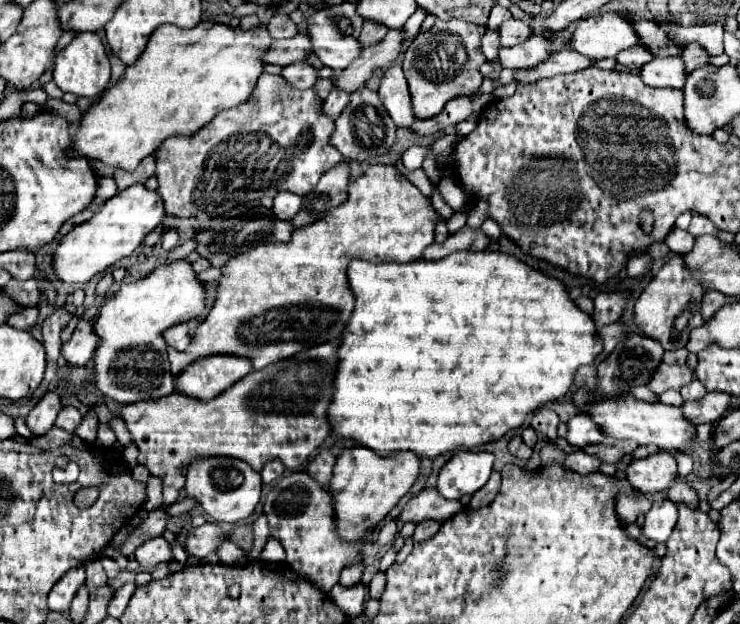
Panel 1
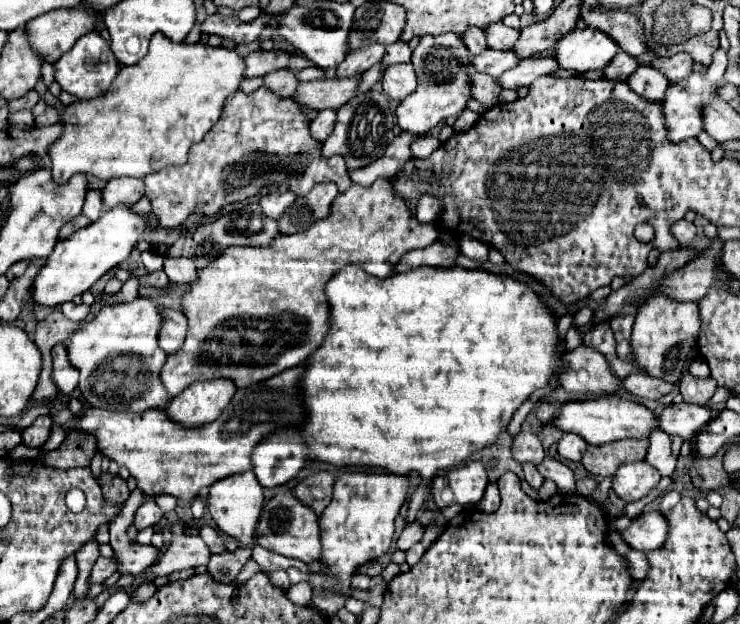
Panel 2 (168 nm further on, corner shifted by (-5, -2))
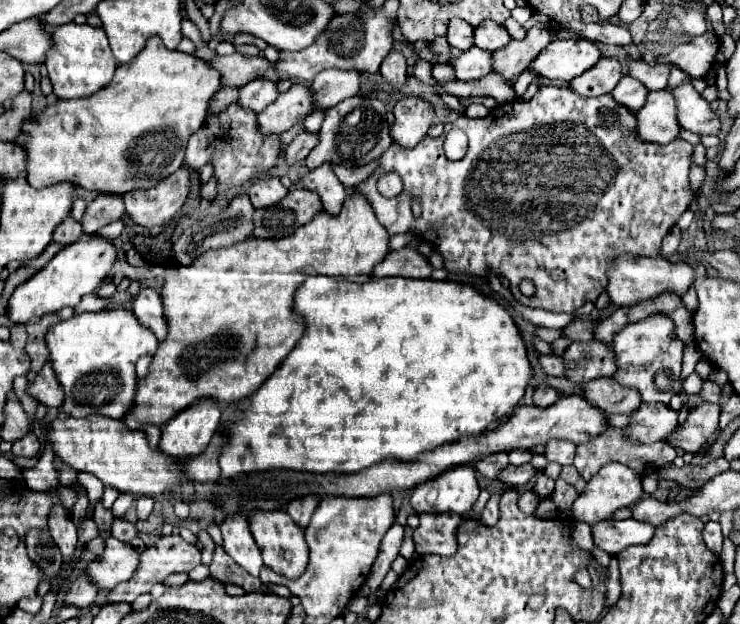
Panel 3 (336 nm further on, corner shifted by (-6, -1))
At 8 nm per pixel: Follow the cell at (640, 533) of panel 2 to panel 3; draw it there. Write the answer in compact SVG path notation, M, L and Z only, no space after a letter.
M633 517L623 521L609 519L593 525L597 547L611 555L619 555L625 547L631 547L631 545L649 543L653 533L655 533L655 527L651 523L641 523Z

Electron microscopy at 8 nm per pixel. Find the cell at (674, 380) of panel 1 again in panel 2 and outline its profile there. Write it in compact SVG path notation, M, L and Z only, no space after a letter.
M644 374L626 376L622 386L628 394L632 394L636 400L642 400L642 402L658 400L658 398L670 394L670 390L672 390L672 384L668 384L664 380L658 380L658 378L644 376Z

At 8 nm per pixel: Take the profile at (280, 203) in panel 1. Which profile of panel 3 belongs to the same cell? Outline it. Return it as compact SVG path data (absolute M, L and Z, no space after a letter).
M277 177L271 179L257 179L251 187L249 187L249 199L253 203L255 209L265 209L265 207L275 207L277 203L281 203L281 199L287 195L289 191L281 185L281 181Z

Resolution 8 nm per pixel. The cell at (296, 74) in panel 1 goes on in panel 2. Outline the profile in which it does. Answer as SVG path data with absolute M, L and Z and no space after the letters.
M284 68L284 70L276 70L276 72L270 72L270 74L264 74L264 86L266 86L270 92L274 92L276 96L282 96L282 98L294 94L298 84L300 84L300 82L296 80L294 72L290 72L290 70L286 70L286 68Z

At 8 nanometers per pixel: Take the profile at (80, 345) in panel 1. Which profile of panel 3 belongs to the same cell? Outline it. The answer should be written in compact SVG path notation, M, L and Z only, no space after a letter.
M51 363L41 369L37 379L29 385L29 393L47 407L61 407L63 405L63 389L59 385L59 379L55 379L55 371Z

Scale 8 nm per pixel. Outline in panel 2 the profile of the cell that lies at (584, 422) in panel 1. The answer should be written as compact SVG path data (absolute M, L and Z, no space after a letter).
M564 434L560 440L558 440L558 454L560 458L564 460L570 460L570 462L580 462L580 456L584 454L584 448L588 444L576 436L576 434Z

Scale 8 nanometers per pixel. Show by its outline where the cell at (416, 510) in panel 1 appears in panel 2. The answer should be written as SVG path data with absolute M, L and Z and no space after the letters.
M418 522L408 524L408 526L404 528L404 532L400 534L400 538L396 540L396 550L408 552L416 542L422 540L422 534L424 534L424 526L420 526Z

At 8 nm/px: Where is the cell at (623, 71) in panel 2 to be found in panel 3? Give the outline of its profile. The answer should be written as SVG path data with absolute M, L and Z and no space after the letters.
M603 57L601 63L593 67L593 71L585 71L585 75L573 79L569 87L573 87L579 95L593 97L593 95L603 95L613 91L613 87L619 83L621 77L623 77L621 61L613 57Z

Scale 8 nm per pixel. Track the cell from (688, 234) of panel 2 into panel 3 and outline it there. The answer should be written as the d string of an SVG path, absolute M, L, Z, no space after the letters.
M675 225L675 227L669 229L669 235L663 239L663 245L661 245L663 247L663 257L673 255L677 251L679 243L681 243L681 229Z

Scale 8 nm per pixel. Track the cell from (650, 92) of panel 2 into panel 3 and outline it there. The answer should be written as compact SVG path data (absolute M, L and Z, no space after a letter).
M623 75L623 79L611 91L611 95L613 95L613 99L617 99L617 103L623 103L625 107L629 107L633 111L639 111L645 105L645 99L647 99L649 91L641 81L633 79L631 75Z

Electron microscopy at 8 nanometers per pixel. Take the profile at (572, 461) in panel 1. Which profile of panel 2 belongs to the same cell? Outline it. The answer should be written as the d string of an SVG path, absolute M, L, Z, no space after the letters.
M546 456L536 468L538 468L538 472L540 472L546 480L556 482L558 492L572 494L572 470L570 470L564 462Z

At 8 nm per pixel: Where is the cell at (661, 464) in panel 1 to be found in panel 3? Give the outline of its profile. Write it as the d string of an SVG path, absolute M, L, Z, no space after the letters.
M607 463L605 467L601 467L601 471L587 483L585 491L575 499L573 503L573 517L575 521L583 521L589 525L595 525L599 521L611 519L611 515L621 509L621 507L631 507L633 503L637 503L643 497L643 477L633 471L631 467L625 467L623 463Z

